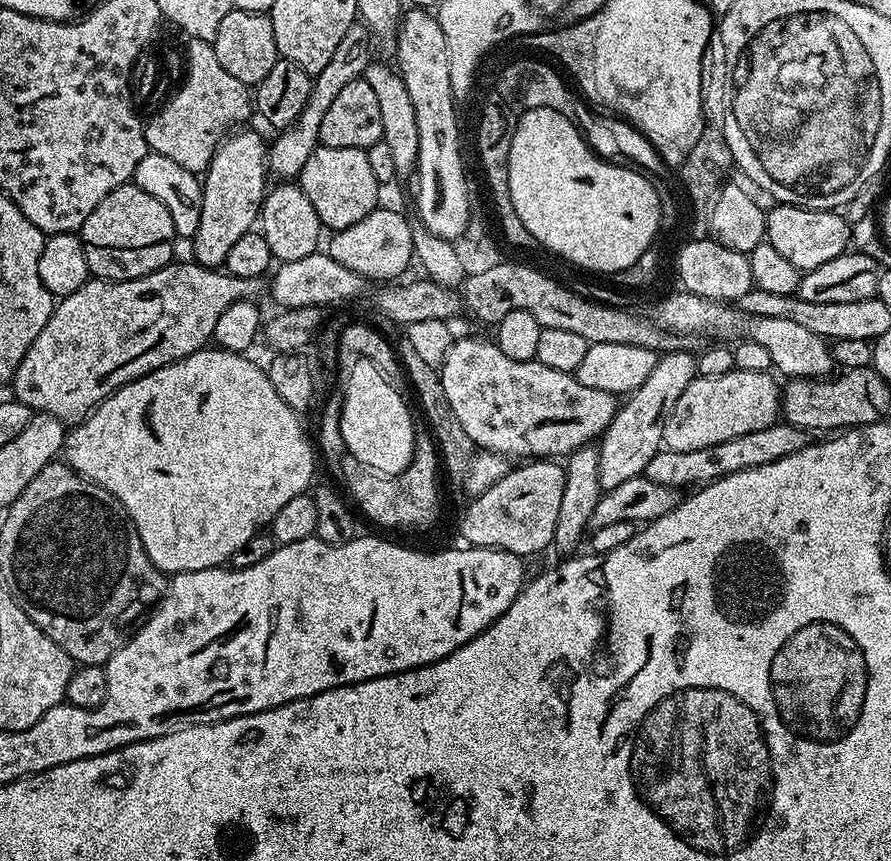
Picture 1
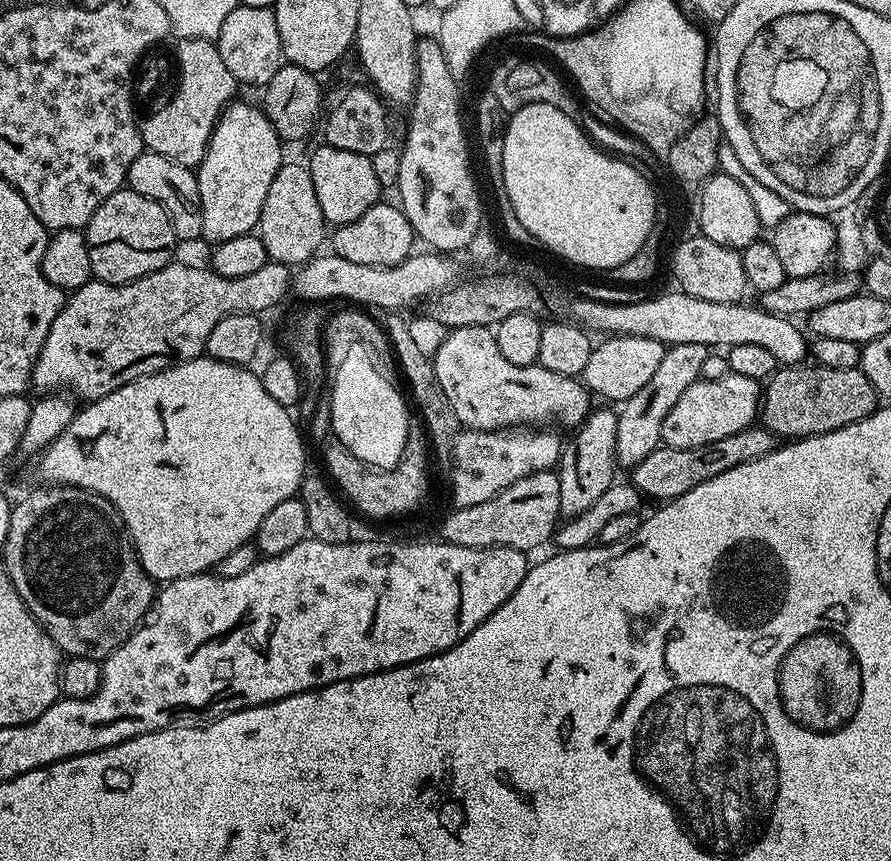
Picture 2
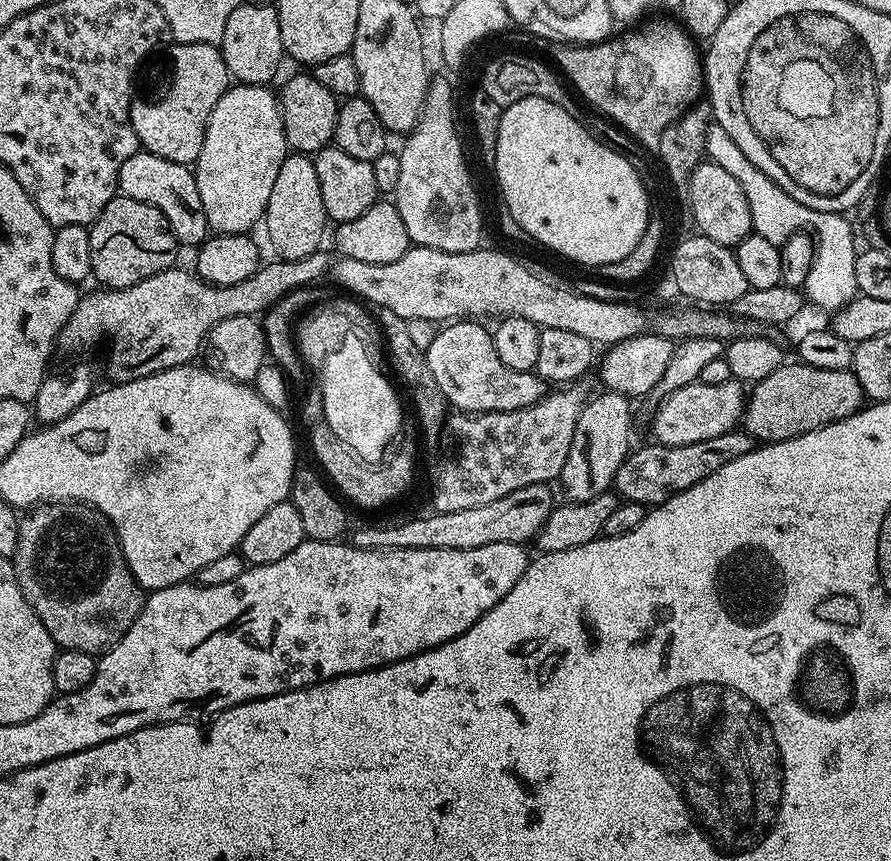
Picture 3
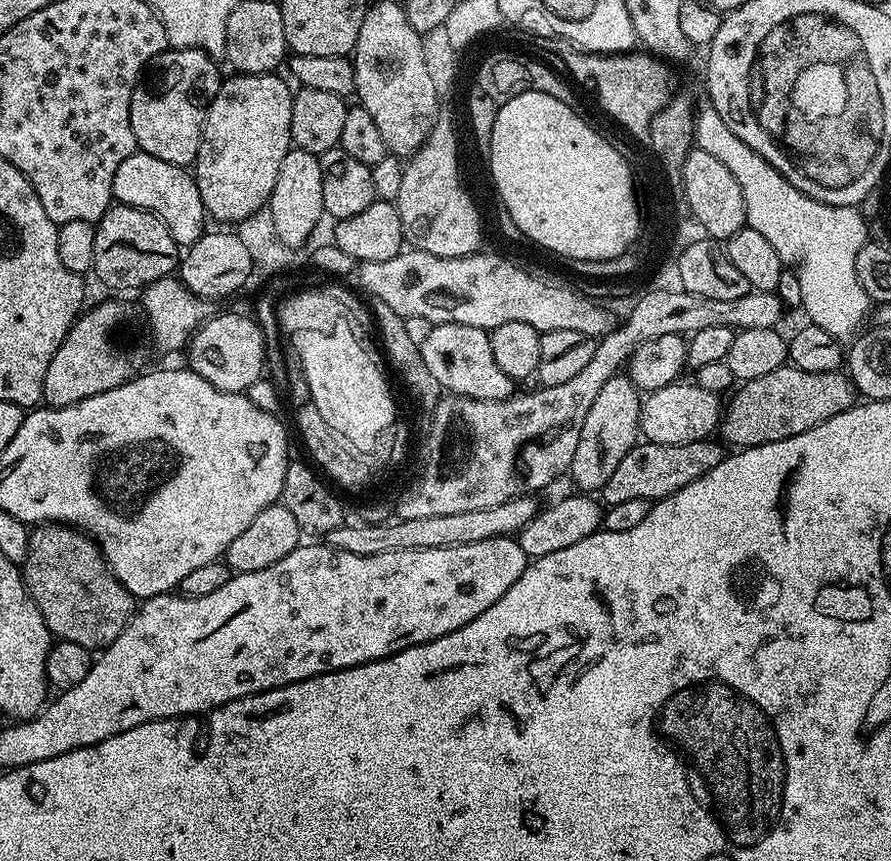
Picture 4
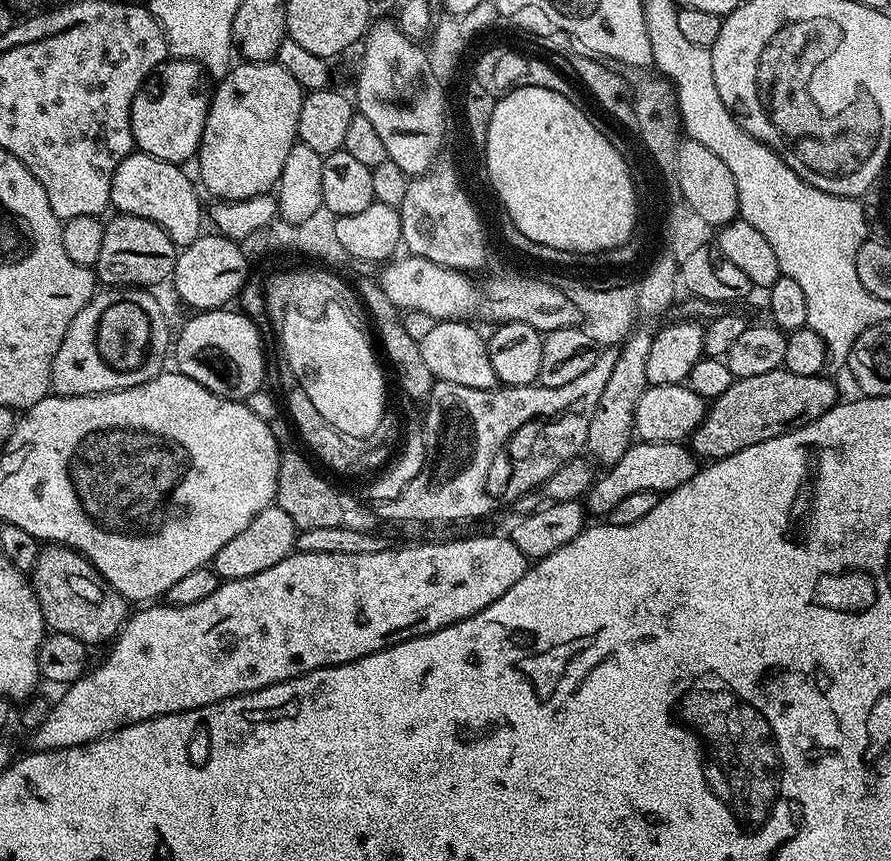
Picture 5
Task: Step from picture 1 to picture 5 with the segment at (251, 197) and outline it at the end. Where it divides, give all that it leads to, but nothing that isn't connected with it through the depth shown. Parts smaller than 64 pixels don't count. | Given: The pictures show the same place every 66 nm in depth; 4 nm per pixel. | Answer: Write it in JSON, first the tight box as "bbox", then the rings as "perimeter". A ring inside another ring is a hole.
{"bbox":[200,62,306,202],"perimeter":[[[275,62],[237,63],[215,85],[200,139],[203,191],[224,202],[263,196],[277,187],[290,148],[298,143],[298,114],[306,95],[294,77]]]}

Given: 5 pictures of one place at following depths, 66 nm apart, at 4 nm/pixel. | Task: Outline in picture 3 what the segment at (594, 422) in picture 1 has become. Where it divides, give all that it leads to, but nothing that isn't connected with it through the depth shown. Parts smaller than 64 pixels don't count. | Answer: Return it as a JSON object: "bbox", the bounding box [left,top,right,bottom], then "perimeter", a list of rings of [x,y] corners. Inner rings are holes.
{"bbox":[426,318,546,414],"perimeter":[[[472,318],[445,323],[426,349],[430,370],[449,405],[456,412],[479,414],[509,412],[543,400],[546,395],[545,381],[535,371],[510,370],[510,366],[498,358],[498,350],[494,350],[492,332],[480,324],[483,323]]]}

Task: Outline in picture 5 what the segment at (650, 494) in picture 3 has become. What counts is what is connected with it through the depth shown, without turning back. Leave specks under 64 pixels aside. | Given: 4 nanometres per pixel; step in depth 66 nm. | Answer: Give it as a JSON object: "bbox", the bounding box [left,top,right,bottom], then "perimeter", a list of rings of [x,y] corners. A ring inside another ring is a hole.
{"bbox":[586,440,698,518],"perimeter":[[[640,440],[633,442],[607,470],[595,477],[591,488],[586,493],[586,508],[592,512],[596,518],[607,518],[610,510],[622,502],[622,498],[627,498],[638,490],[663,494],[678,490],[698,471],[698,457],[691,447],[684,442],[654,442],[653,440]]]}

